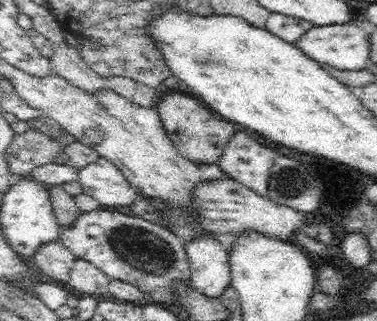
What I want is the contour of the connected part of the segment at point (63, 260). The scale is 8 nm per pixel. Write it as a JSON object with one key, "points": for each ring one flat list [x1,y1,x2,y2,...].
{"points":[[60,242,43,244,34,254,33,262,43,274,58,282,68,282,77,258]]}

